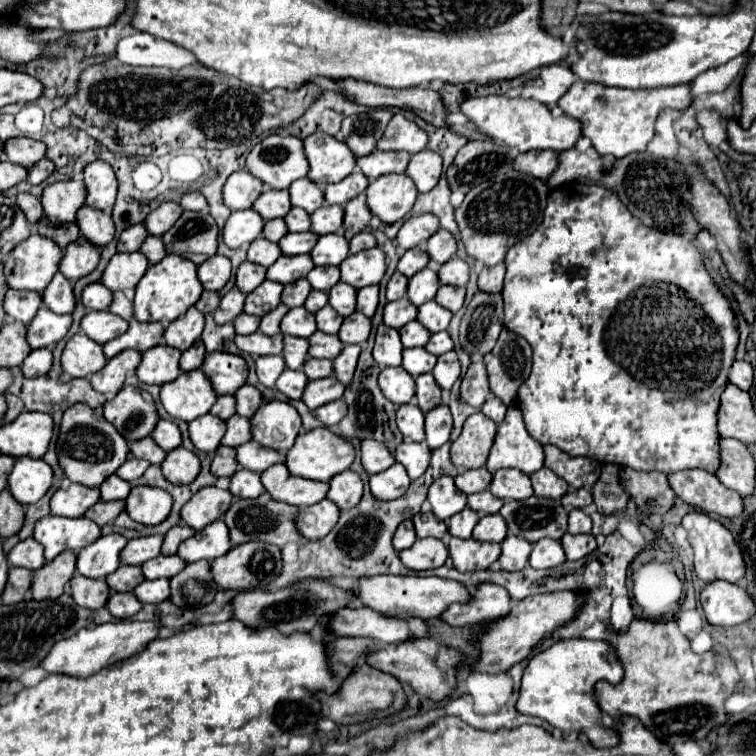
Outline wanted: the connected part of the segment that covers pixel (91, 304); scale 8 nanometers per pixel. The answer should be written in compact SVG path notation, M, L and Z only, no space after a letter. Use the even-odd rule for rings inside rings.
M94 282L94 284L88 284L82 292L82 304L86 308L94 308L94 310L106 310L110 304L112 304L112 292L100 284L100 282Z

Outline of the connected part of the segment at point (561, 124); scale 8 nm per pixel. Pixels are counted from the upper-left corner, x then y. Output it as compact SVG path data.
M484 96L484 98L468 98L462 102L462 112L478 126L486 136L504 142L508 146L516 146L520 152L528 150L568 150L576 146L582 136L582 126L578 120L564 116L554 118L546 104L532 98L508 98L508 96Z

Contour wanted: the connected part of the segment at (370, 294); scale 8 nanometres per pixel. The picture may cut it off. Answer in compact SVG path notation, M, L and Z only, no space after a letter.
M364 286L364 288L360 288L358 290L356 310L372 318L374 312L376 312L376 308L378 308L378 292L380 292L378 286Z

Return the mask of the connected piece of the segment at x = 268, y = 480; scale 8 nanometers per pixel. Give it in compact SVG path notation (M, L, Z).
M284 464L270 466L268 470L264 470L262 482L266 486L266 492L272 494L272 498L294 504L298 508L312 506L324 500L328 494L328 482L312 482L306 478L292 476Z

